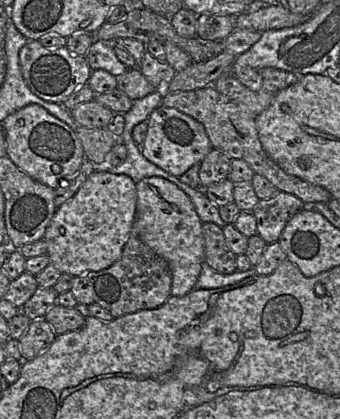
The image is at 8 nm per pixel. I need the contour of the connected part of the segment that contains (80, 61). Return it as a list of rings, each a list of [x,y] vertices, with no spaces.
[[[29,40],[21,48],[19,64],[25,83],[35,95],[45,101],[60,104],[85,85],[93,71],[85,56],[73,54],[66,46],[44,47],[39,40]]]

